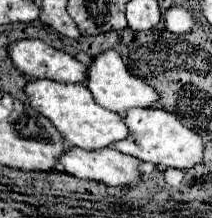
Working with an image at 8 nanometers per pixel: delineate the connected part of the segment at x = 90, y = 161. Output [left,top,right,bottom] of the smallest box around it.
[60,147,140,185]

